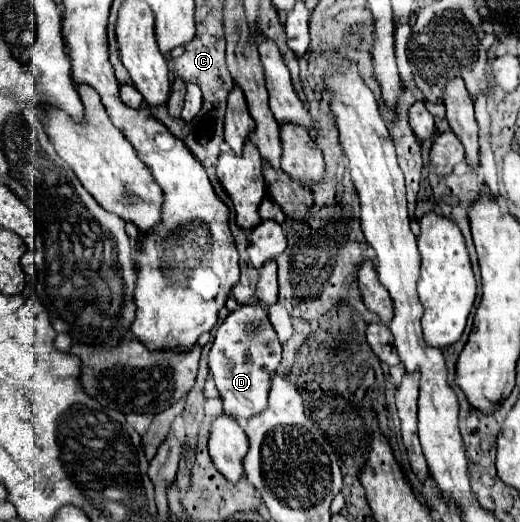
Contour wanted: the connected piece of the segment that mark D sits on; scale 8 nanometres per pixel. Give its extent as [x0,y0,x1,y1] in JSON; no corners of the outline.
[209,304,281,420]

